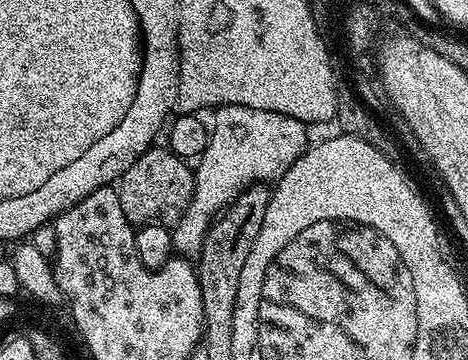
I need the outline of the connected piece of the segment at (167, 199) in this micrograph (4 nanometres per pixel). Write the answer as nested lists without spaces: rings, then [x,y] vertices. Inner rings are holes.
[[[151,146],[147,152],[140,154],[128,170],[124,170],[121,180],[117,181],[118,197],[120,206],[124,209],[124,218],[128,218],[135,225],[164,224],[173,226],[186,212],[186,207],[192,202],[194,193],[194,168],[187,161],[180,159],[177,154],[170,151],[169,147]]]

